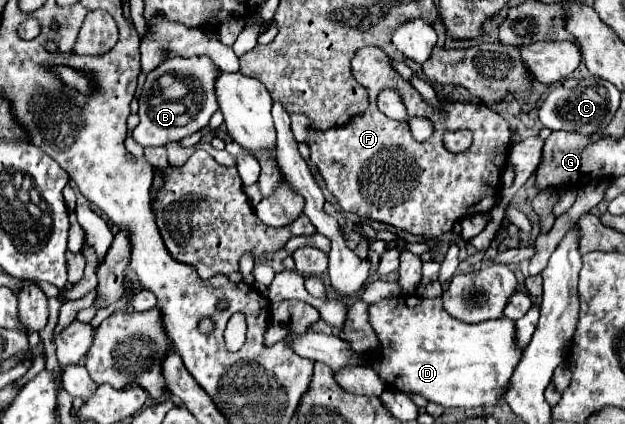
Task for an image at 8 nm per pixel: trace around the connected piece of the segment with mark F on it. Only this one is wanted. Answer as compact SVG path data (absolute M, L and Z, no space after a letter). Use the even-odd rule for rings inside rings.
M360 48L354 54L354 58L352 58L352 74L354 74L356 82L362 84L368 90L370 106L368 106L366 112L354 116L344 126L330 128L330 130L308 128L310 122L308 122L308 118L304 114L292 114L290 116L290 120L292 120L290 128L294 132L296 142L310 146L310 160L316 164L320 176L326 182L326 188L332 192L332 196L336 198L336 202L340 204L342 210L354 212L354 214L358 214L362 218L370 218L370 220L378 220L378 222L390 224L390 226L394 226L398 230L404 230L404 232L410 232L410 234L438 238L440 234L450 232L454 228L454 224L460 222L460 218L490 212L498 204L498 198L502 194L500 176L502 176L502 172L506 168L508 150L510 150L510 124L492 106L486 106L482 102L480 104L464 104L464 102L452 102L452 100L446 102L446 98L440 98L440 108L430 106L410 86L410 82L404 80L390 66L390 58L380 48ZM382 88L400 90L402 96L404 96L404 104L406 104L408 116L428 118L434 124L434 134L428 140L418 142L410 134L408 122L388 120L376 108L376 94ZM460 128L472 130L474 144L466 152L460 152L460 154L446 152L446 148L440 146L442 144L442 140L440 140L442 134L446 130L460 130ZM386 152L390 152L396 158L382 158Z

